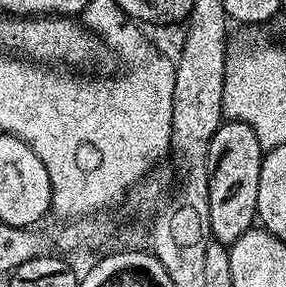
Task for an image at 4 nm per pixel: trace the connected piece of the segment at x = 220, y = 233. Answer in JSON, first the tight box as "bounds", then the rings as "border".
{"bounds":[209,121,263,245],"border":[[[236,121],[222,122],[221,128],[211,137],[209,146],[209,208],[211,221],[209,234],[216,242],[231,245],[243,237],[243,233],[254,230],[257,223],[257,202],[259,201],[259,169],[263,148],[259,145],[259,137],[255,137],[255,129],[251,125]]]}

